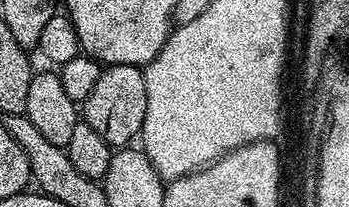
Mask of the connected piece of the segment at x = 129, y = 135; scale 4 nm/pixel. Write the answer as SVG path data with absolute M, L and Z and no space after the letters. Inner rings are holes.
M120 64L119 66L106 66L101 76L96 80L96 88L88 92L85 102L81 103L80 114L86 123L104 140L111 148L126 148L130 142L139 137L142 125L148 112L148 92L146 91L146 75L137 66Z

